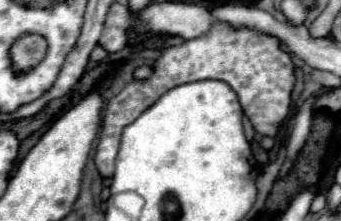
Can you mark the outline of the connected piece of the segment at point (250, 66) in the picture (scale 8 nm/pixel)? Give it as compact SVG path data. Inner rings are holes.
M213 25L211 31L203 37L185 41L183 45L165 47L161 51L161 57L157 59L153 75L147 81L131 81L117 97L113 97L107 103L103 117L103 131L95 153L95 165L101 177L113 175L115 171L113 163L119 151L119 139L123 127L127 127L131 121L137 119L137 115L147 107L147 99L159 99L169 89L199 79L225 81L237 93L245 115L251 119L255 131L261 135L275 137L283 119L289 113L291 89L295 85L295 77L293 77L291 57L281 49L279 41L275 41L275 37L267 37L249 29L235 31L229 25ZM239 61L243 61L243 83L239 79Z

